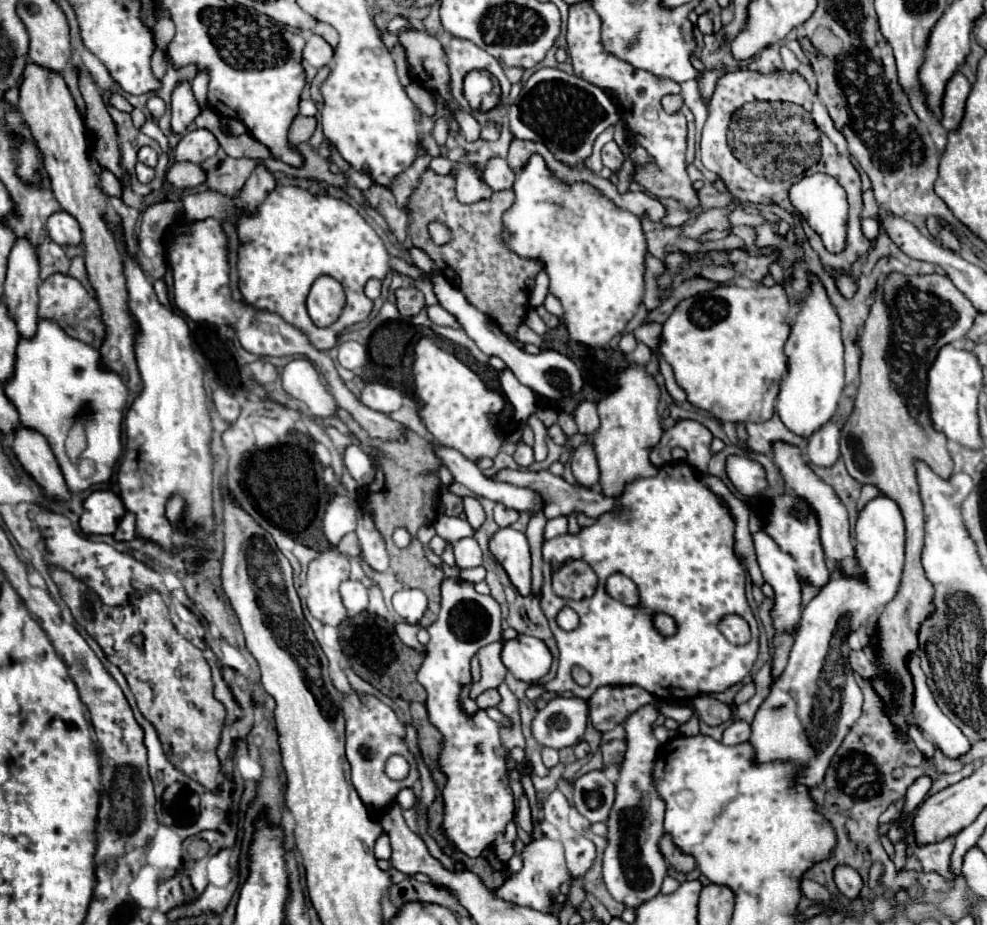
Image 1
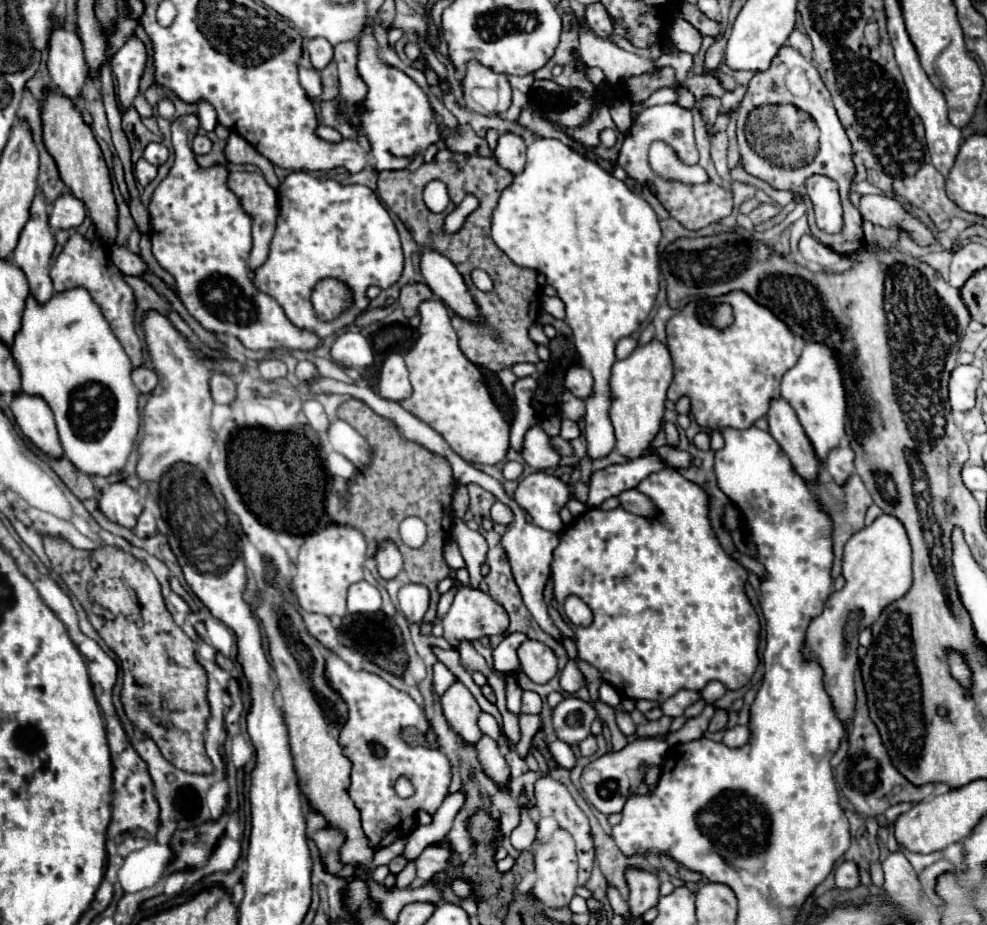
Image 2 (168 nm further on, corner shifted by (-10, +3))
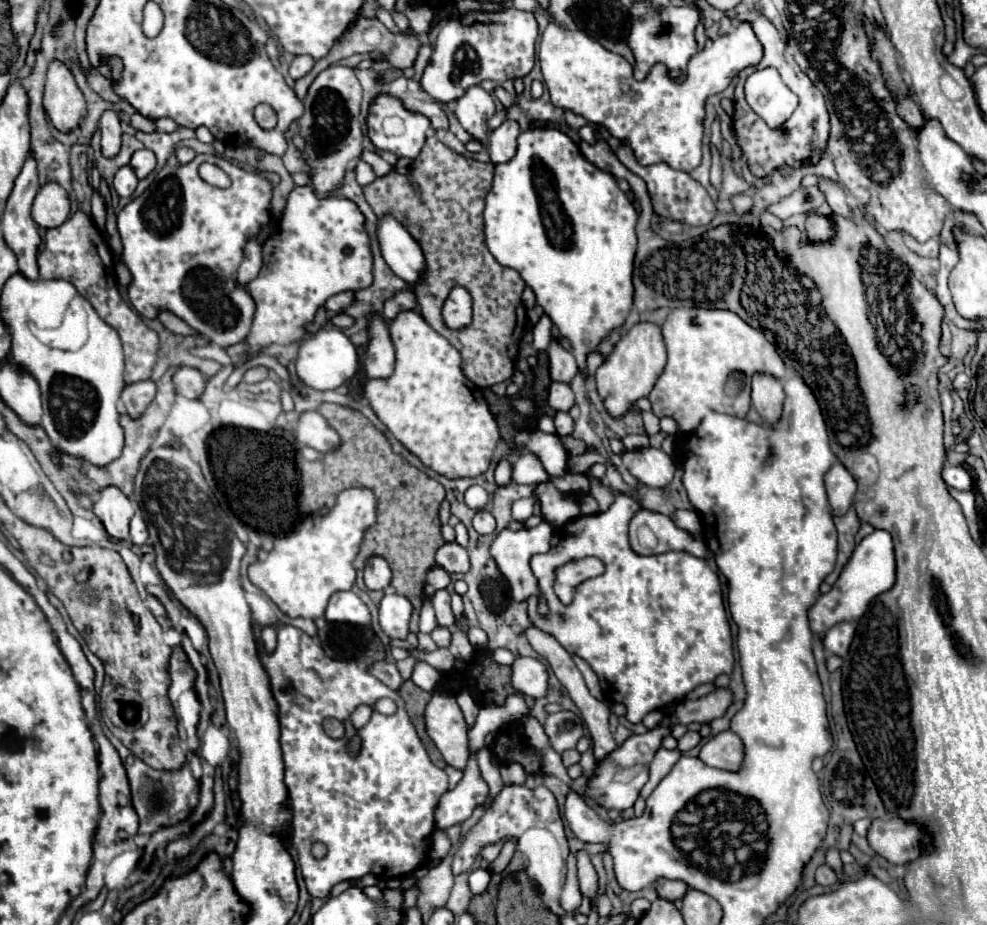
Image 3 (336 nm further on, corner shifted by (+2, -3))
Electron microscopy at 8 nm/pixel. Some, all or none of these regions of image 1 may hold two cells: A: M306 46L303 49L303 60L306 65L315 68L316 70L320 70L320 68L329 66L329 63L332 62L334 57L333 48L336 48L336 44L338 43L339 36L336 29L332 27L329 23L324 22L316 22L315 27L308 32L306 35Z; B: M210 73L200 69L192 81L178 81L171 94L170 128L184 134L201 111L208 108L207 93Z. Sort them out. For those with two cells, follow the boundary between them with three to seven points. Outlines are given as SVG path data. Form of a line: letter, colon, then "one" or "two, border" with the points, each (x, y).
A: two, border (308, 34), (318, 34), (333, 47)
B: two, border (191, 81), (191, 91), (202, 110)

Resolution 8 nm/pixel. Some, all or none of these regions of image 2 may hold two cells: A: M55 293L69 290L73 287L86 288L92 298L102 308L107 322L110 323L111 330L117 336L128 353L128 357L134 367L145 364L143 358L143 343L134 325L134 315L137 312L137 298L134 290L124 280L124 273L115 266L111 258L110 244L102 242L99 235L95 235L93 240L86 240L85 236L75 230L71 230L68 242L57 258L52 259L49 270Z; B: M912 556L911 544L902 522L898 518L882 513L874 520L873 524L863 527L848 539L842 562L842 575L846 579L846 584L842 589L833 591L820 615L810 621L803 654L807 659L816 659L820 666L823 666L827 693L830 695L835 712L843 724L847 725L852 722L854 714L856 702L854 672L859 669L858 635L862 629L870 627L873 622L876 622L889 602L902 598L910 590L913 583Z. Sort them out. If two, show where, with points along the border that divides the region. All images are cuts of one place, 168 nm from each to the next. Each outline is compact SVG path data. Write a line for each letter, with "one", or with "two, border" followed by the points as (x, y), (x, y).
A: one
B: one

